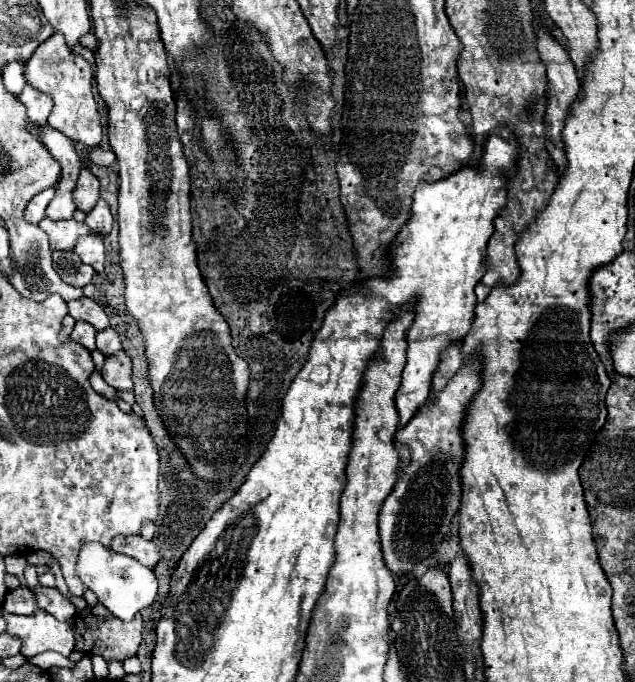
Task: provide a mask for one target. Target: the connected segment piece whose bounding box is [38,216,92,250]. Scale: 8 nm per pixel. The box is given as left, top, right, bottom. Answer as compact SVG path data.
M48 216L38 224L50 240L50 246L54 250L72 250L78 238L90 234L92 230L84 222L76 222L74 218L70 220L50 220Z

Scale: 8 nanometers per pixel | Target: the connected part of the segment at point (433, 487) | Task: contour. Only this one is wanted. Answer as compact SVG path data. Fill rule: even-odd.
M478 360L466 362L456 372L456 378L452 378L452 382L448 382L448 386L440 394L436 394L436 406L422 406L418 410L418 414L414 414L414 418L404 428L400 428L396 432L396 442L410 446L412 462L400 474L400 480L396 482L392 494L386 498L386 502L380 510L382 552L384 552L386 566L392 574L414 570L416 564L420 564L422 560L430 558L436 552L438 544L450 532L450 520L452 520L452 516L456 514L456 510L460 506L460 476L458 476L458 470L460 470L462 460L464 460L464 444L462 444L460 426L462 426L466 404L476 394L480 384L482 384L480 362Z

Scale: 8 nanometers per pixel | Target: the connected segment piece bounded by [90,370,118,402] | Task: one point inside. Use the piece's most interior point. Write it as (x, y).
(96, 380)

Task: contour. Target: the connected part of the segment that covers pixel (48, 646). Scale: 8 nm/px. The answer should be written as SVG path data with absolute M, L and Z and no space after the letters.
M36 610L30 616L2 614L6 618L6 632L22 640L22 654L36 656L46 650L60 652L62 656L70 656L74 650L74 636L68 622L60 622L52 618L46 610Z

